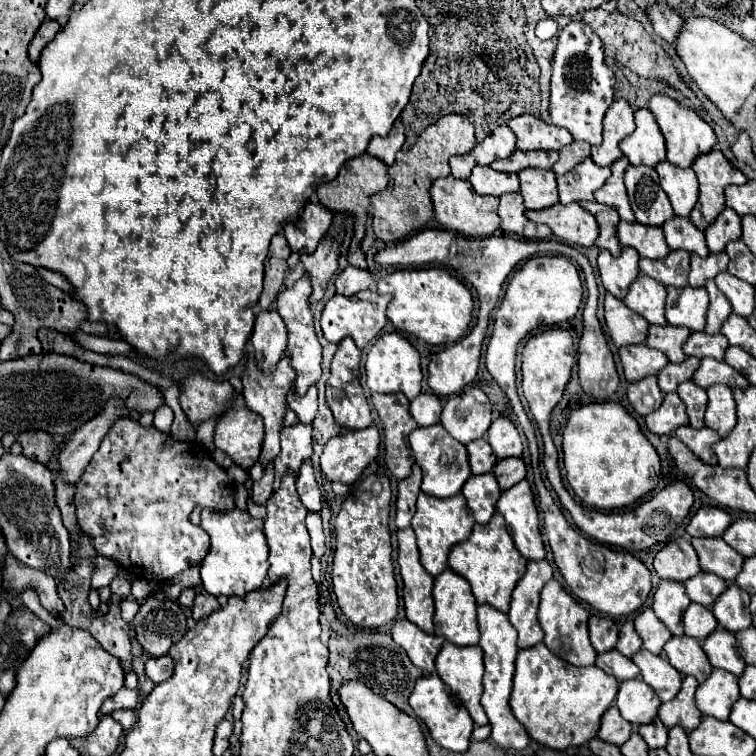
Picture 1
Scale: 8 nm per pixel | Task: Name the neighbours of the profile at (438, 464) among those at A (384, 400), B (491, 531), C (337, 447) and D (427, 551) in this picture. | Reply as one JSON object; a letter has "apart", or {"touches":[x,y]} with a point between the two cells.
{"A":{"touches":[409,444]},"B":"apart","C":"apart","D":{"touches":[440,497]}}

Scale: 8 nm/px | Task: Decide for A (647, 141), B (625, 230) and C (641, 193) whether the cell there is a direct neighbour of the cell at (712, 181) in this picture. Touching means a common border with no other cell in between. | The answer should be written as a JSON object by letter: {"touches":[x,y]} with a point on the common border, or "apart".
{"A":"apart","B":"apart","C":"apart"}

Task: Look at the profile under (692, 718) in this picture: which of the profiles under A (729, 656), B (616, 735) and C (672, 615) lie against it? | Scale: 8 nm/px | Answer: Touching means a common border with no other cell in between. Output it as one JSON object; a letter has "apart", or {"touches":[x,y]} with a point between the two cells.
{"A":"apart","B":"apart","C":"apart"}

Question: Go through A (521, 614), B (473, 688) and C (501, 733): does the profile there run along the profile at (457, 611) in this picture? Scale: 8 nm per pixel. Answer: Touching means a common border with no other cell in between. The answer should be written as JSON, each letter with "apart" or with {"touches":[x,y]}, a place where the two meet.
{"A":"apart","B":{"touches":[460,645]},"C":{"touches":[477,625]}}

